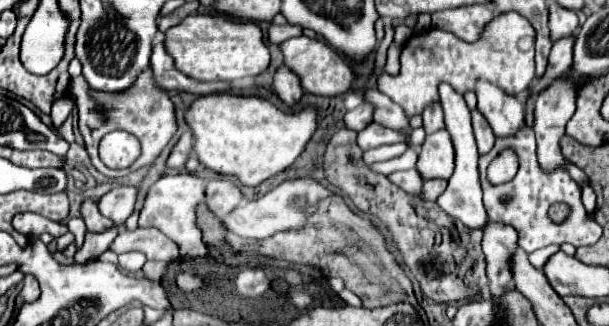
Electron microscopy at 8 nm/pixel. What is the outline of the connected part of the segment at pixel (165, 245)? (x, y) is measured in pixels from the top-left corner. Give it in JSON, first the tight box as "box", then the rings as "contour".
{"box":[111,227,179,261],"contour":[[[137,227],[135,231],[121,231],[111,245],[111,251],[125,253],[125,251],[141,251],[151,261],[175,261],[179,257],[179,245],[173,239],[167,239],[159,229]]]}

